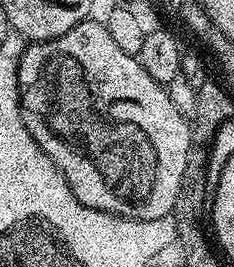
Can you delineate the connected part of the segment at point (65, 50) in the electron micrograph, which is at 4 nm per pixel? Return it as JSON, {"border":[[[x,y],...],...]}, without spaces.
{"border":[[[95,19],[82,21],[71,31],[65,31],[52,41],[36,41],[28,44],[23,50],[23,58],[19,64],[19,115],[22,117],[29,135],[33,135],[35,142],[53,159],[53,163],[61,171],[61,175],[69,183],[73,195],[85,207],[105,213],[115,213],[118,217],[129,217],[132,221],[152,221],[162,219],[172,212],[177,200],[177,193],[181,188],[181,175],[184,174],[186,156],[192,150],[191,126],[188,118],[179,113],[177,107],[170,101],[166,88],[158,85],[149,76],[149,71],[141,67],[138,57],[125,55],[113,38],[109,35],[106,24],[95,22]]]}

